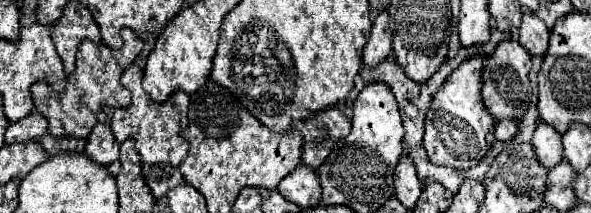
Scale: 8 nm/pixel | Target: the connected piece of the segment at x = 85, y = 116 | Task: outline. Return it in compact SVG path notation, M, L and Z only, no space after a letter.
M122 30L122 38L124 38L124 46L120 50L110 50L104 44L94 46L94 42L82 42L76 54L76 70L68 76L64 94L50 92L50 88L44 82L32 86L30 94L34 108L48 120L50 124L48 134L52 138L60 138L60 136L88 138L88 134L98 122L104 124L110 122L108 110L126 108L130 104L130 92L120 84L120 76L140 54L144 44L132 30Z

